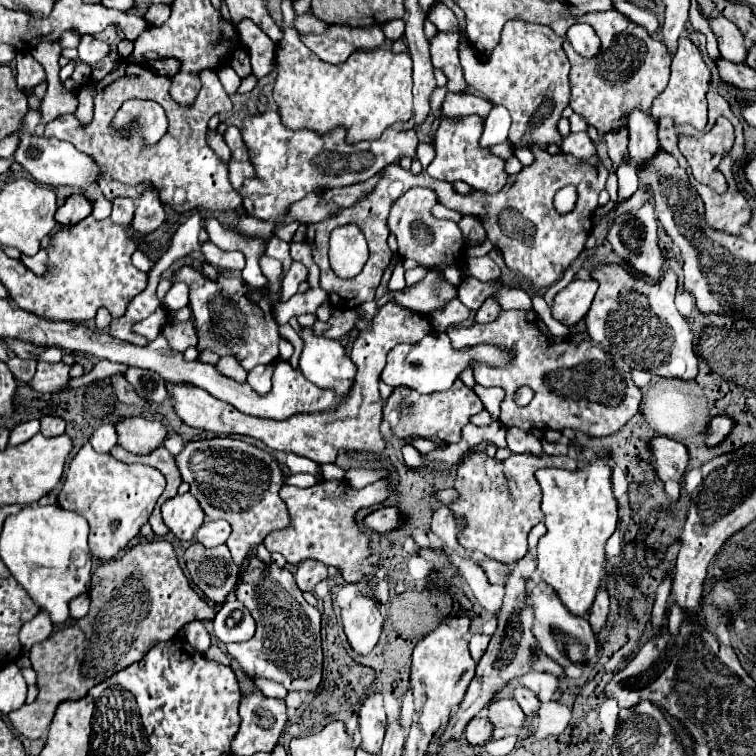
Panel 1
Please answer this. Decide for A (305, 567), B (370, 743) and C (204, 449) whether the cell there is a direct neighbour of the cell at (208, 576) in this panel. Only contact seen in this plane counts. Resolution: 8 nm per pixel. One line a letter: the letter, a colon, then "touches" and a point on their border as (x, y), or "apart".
A: apart
B: apart
C: touches (232, 556)

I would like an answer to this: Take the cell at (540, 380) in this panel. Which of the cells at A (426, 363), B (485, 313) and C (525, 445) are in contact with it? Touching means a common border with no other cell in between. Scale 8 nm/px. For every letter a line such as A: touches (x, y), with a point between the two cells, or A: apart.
A: touches (477, 345)
B: touches (489, 321)
C: touches (518, 427)

